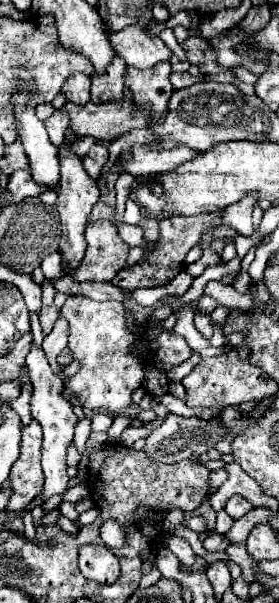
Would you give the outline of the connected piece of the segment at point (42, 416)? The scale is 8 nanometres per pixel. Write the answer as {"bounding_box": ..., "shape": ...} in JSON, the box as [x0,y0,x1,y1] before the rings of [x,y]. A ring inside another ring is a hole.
{"bounding_box":[26,344,78,502],"shape":[[[32,344],[32,350],[26,358],[26,368],[28,368],[28,376],[32,382],[32,416],[40,422],[42,430],[44,430],[44,444],[42,444],[42,470],[44,470],[44,486],[42,492],[38,494],[38,500],[46,502],[48,498],[62,494],[68,488],[68,474],[66,474],[66,448],[72,442],[74,436],[74,426],[78,422],[76,414],[72,412],[72,406],[60,396],[60,384],[56,384],[56,374],[52,372],[52,366],[46,358],[46,352]]]}

